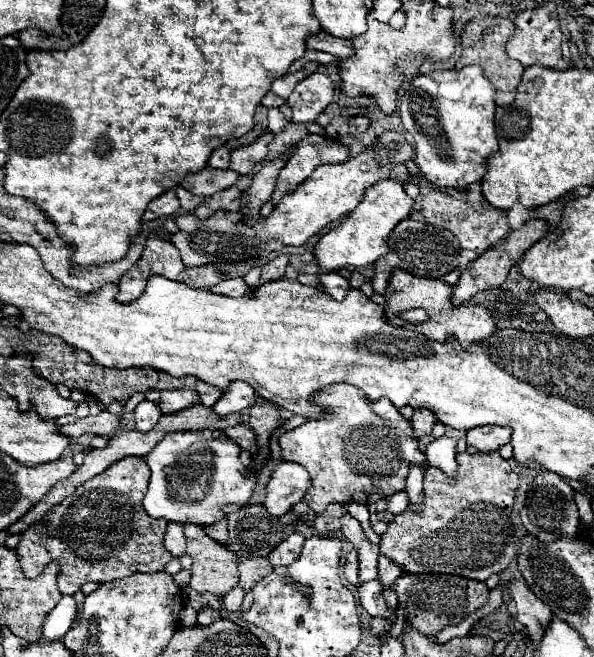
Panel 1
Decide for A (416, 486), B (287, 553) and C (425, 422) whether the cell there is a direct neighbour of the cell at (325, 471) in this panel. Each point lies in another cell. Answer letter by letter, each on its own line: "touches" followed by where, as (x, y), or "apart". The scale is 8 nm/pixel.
A: touches (409, 470)
B: apart
C: touches (413, 430)

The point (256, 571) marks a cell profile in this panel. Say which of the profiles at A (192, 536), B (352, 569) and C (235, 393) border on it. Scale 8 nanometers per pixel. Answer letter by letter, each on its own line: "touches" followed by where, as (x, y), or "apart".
A: touches (238, 571)
B: apart
C: apart

